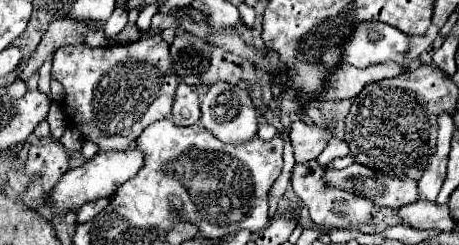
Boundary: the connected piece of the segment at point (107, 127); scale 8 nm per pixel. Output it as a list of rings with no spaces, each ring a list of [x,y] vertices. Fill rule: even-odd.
[[[161,36],[143,38],[131,44],[111,44],[105,48],[91,48],[83,44],[63,46],[53,56],[51,76],[65,88],[63,110],[69,118],[69,124],[77,128],[85,140],[97,144],[101,152],[131,148],[137,134],[141,134],[145,126],[163,120],[171,112],[177,88],[177,76],[173,74],[169,60],[169,44]]]

